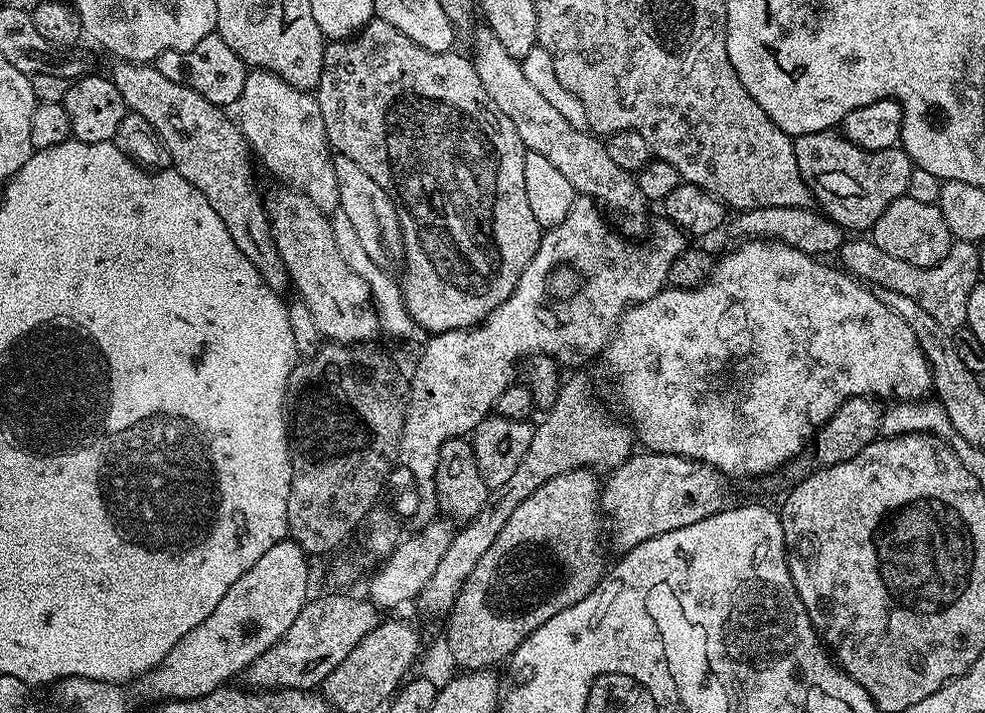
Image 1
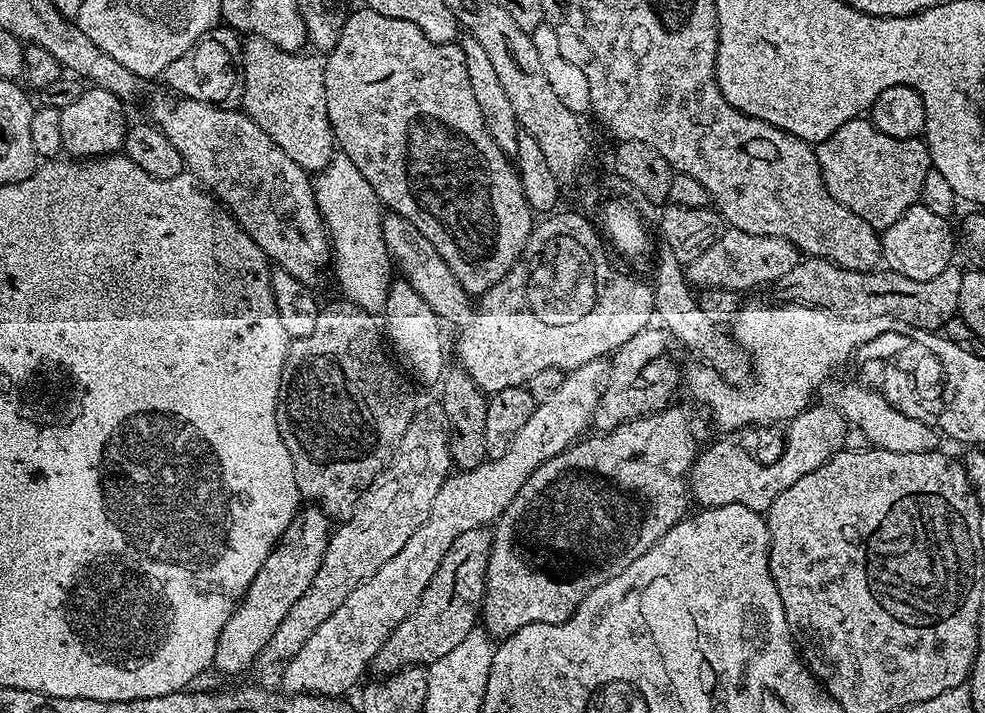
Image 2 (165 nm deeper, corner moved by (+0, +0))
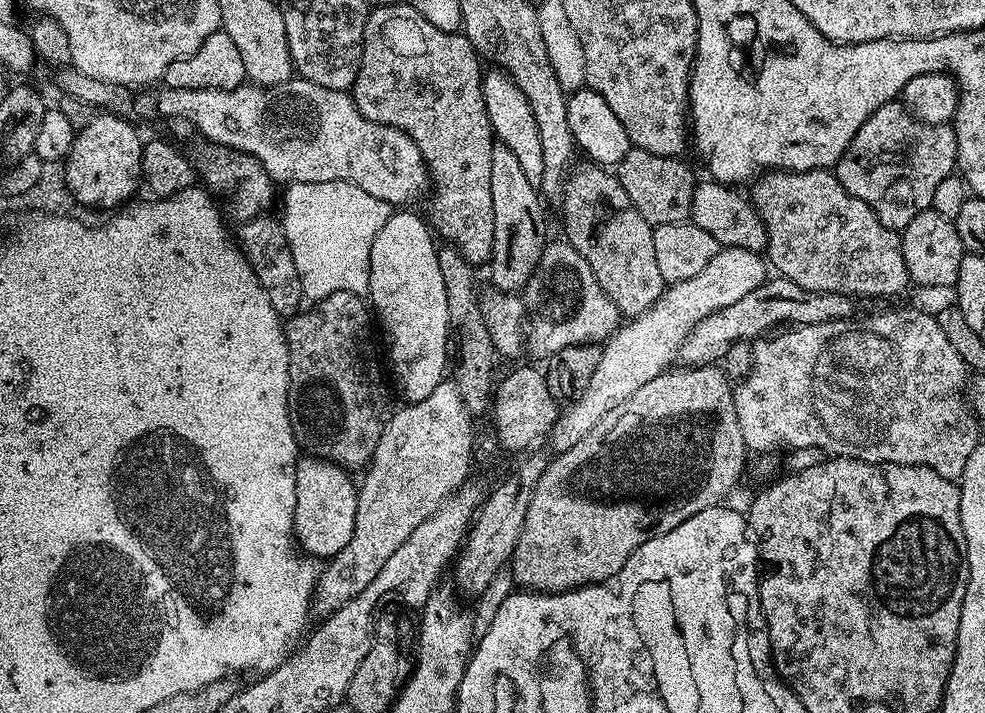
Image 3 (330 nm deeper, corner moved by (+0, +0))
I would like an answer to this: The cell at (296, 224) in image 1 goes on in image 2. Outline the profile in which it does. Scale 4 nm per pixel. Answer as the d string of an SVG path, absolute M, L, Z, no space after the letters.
M171 98L160 100L152 108L151 123L160 129L178 150L184 167L196 177L196 183L207 190L254 238L264 255L275 267L294 274L298 282L312 286L320 276L320 268L329 267L332 245L324 219L316 205L316 193L309 173L294 158L289 158L263 130L248 116L247 112L232 106L207 104L197 100Z

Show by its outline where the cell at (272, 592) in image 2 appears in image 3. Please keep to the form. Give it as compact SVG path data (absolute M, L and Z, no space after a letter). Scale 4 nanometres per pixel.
M304 454L296 462L296 485L294 486L293 537L299 551L311 554L324 562L336 556L354 534L354 514L358 510L357 485L347 471L320 456Z

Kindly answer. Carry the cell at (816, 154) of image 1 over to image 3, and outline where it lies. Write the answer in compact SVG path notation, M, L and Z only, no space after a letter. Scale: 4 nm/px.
M903 103L883 104L866 118L866 122L862 122L858 134L854 134L850 146L846 146L834 171L840 179L840 185L851 196L866 202L866 206L874 209L876 217L885 226L893 230L902 230L915 216L931 209L934 189L942 183L942 178L957 171L957 143L958 132L952 124L923 124L905 110Z

